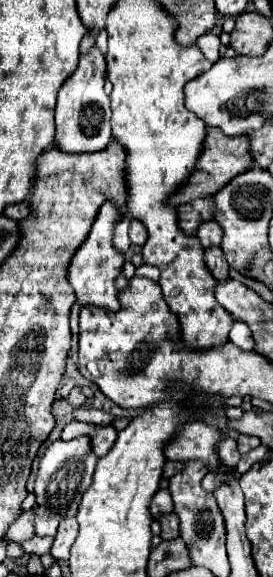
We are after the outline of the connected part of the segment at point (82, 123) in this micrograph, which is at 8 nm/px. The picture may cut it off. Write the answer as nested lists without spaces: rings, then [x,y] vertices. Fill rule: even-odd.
[[[98,47],[80,55],[76,71],[64,81],[58,91],[56,105],[56,145],[66,153],[102,151],[110,141],[110,97],[104,93],[106,61]]]

